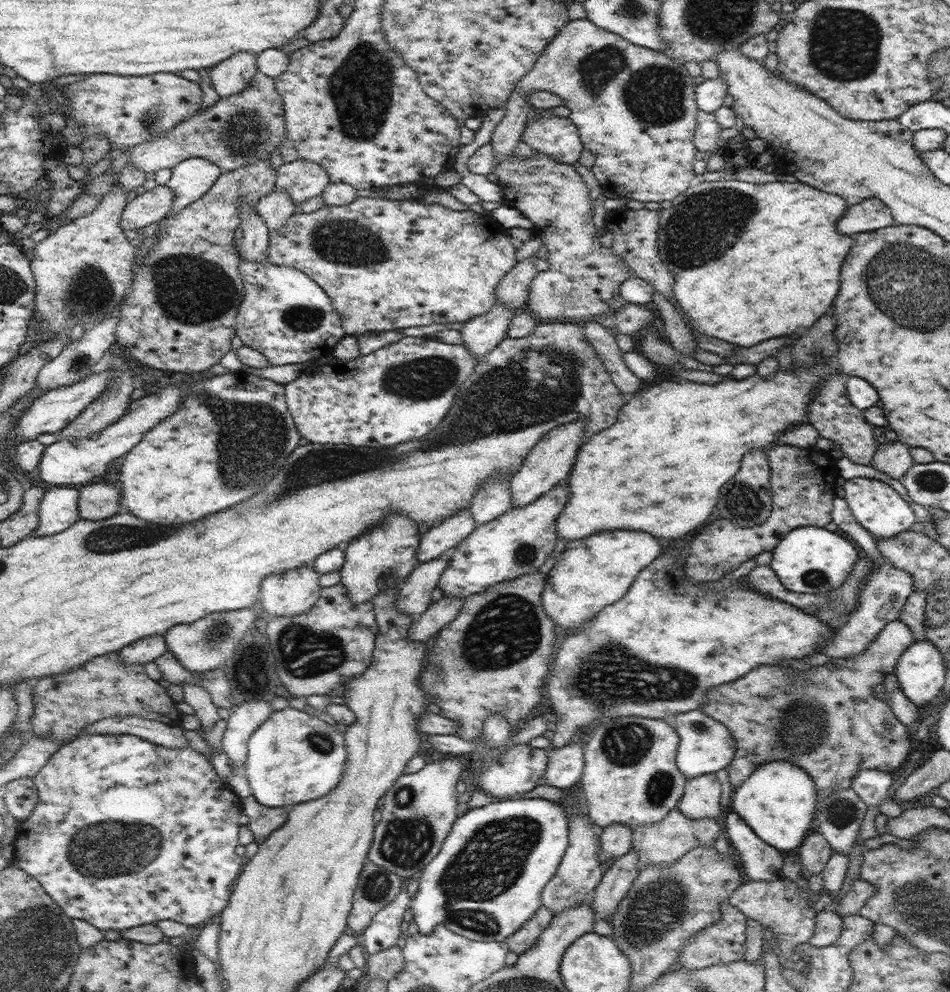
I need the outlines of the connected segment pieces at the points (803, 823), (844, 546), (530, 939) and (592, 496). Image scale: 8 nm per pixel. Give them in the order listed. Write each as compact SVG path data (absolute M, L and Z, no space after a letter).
M777 760L760 765L734 790L731 798L730 809L765 843L779 851L800 848L813 829L818 801L816 785L812 777L793 762Z
M801 526L792 530L780 540L772 554L769 566L782 585L791 592L822 596L844 585L854 569L854 563L858 561L858 550L854 544L850 544L837 532L818 526Z
M540 905L534 916L528 919L528 922L516 929L512 936L505 938L504 941L508 945L509 950L519 955L532 948L540 933L551 923L552 919L553 912L546 906Z
M835 358L820 359L811 367L800 367L793 364L793 371L778 371L768 380L762 378L758 374L753 374L744 380L737 381L734 377L728 375L727 378L715 384L696 383L693 381L683 380L683 384L673 381L664 381L660 384L649 384L644 390L638 391L635 395L628 397L623 404L620 418L616 420L614 426L610 426L608 430L602 430L598 434L594 434L576 455L574 470L572 476L568 476L565 482L568 484L572 498L566 503L564 510L557 518L556 536L559 539L565 539L568 543L572 540L580 540L588 538L590 534L602 532L602 530L618 530L618 528L626 528L626 530L644 530L650 532L656 538L680 538L688 532L692 532L694 528L698 528L700 524L704 524L708 520L708 516L712 514L714 506L718 504L720 498L720 486L726 484L726 480L730 480L738 470L740 470L740 460L746 452L750 452L752 448L768 449L777 438L780 438L785 430L790 430L793 426L801 422L808 421L809 404L813 401L817 393L817 384L827 379L831 374L839 374L840 368L835 364Z

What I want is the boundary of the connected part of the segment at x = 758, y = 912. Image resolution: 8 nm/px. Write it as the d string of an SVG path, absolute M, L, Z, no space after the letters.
M783 876L778 880L750 881L746 880L740 888L737 888L726 900L726 902L739 908L747 918L757 920L767 931L768 935L777 936L777 952L781 958L789 955L789 949L796 944L812 938L815 931L817 913L819 907L808 904L808 890L801 889L799 882L789 881Z

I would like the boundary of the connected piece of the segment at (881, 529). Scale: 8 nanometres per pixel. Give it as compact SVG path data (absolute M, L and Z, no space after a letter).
M857 477L846 480L843 487L846 502L854 518L872 534L874 539L890 539L890 536L910 530L912 524L918 521L911 503L883 481Z

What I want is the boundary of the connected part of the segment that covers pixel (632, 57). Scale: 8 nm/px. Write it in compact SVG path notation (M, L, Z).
M587 18L571 20L548 43L535 66L524 76L504 106L506 115L492 134L491 141L497 164L512 156L523 138L528 114L534 113L528 95L536 91L548 91L562 98L569 108L569 120L577 127L583 147L596 155L592 171L606 194L640 202L674 200L684 193L694 181L694 163L697 146L693 138L696 131L699 108L695 97L694 77L683 64L668 55L645 46L633 45L619 34L596 26Z

